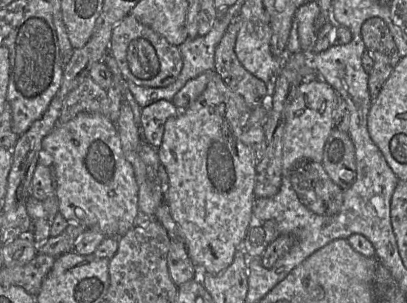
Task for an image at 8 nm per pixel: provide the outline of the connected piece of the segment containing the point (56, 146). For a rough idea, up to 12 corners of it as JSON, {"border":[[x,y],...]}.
{"border":[[80,113],[43,139],[59,213],[106,237],[138,185],[116,123]]}

